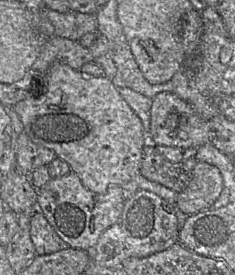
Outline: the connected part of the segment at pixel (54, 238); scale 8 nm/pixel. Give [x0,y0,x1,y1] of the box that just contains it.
[32,212,69,256]

